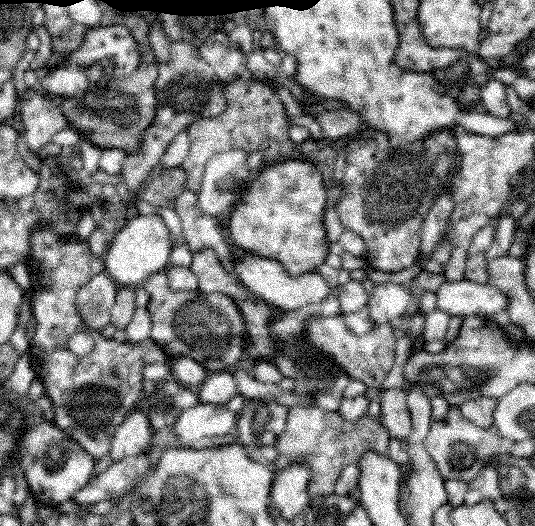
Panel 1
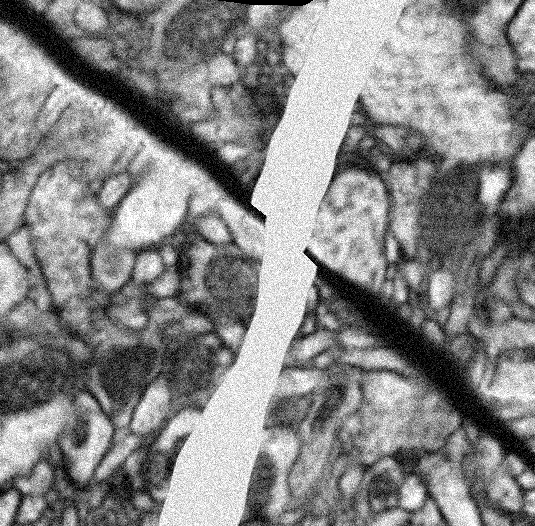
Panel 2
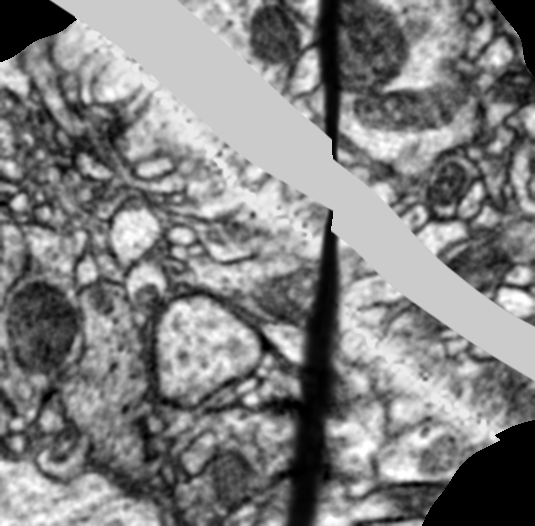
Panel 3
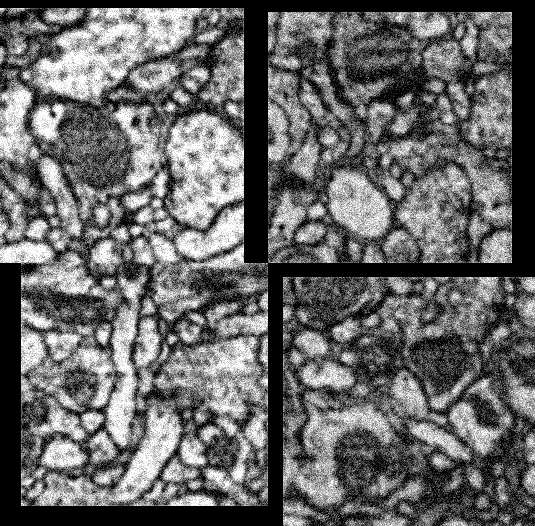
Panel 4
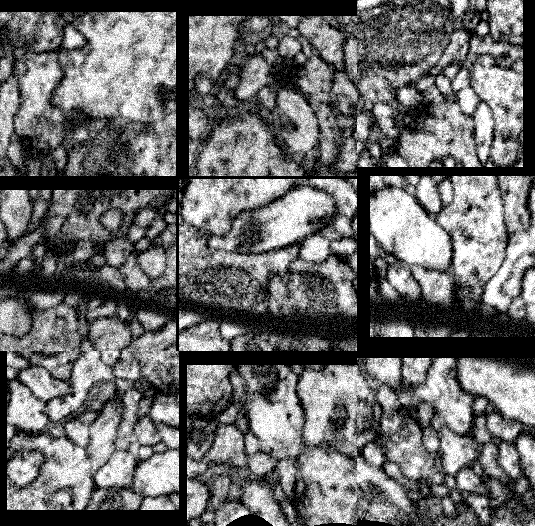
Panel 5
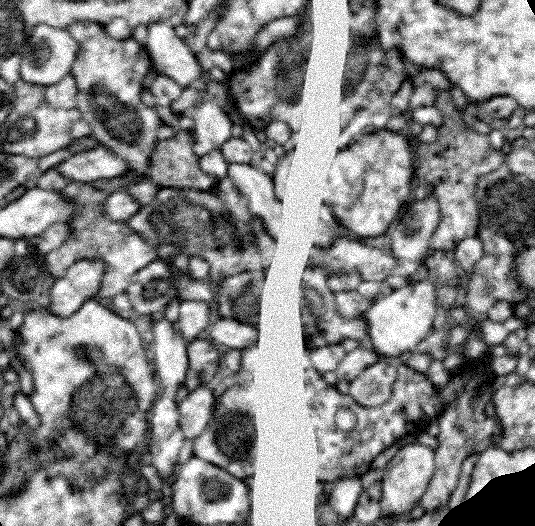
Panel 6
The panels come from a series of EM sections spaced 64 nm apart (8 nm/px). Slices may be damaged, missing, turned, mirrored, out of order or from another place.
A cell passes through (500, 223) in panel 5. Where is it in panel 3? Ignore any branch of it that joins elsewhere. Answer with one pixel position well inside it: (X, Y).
(234, 38)

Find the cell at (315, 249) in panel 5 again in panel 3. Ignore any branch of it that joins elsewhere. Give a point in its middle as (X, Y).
(184, 235)

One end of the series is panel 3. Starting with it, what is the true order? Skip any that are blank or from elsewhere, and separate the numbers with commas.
3, 6, 1, 4, 2, 5

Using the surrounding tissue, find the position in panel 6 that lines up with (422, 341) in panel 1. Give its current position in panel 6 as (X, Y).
(156, 111)

